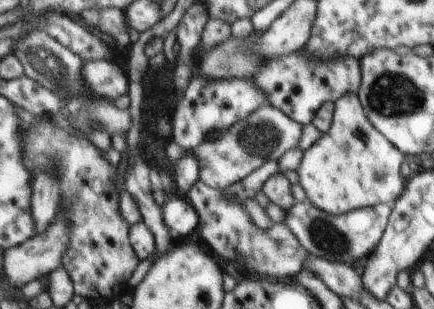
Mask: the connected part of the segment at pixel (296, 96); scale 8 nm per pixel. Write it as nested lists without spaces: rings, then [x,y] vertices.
[[[303,49],[292,52],[289,55],[278,56],[277,59],[267,59],[263,67],[259,67],[250,78],[251,82],[258,86],[263,93],[267,94],[269,103],[291,120],[298,122],[300,125],[311,123],[317,110],[323,103],[333,103],[340,96],[347,93],[357,94],[358,88],[361,87],[361,58],[357,57],[335,57],[334,59],[314,59],[308,57]]]

